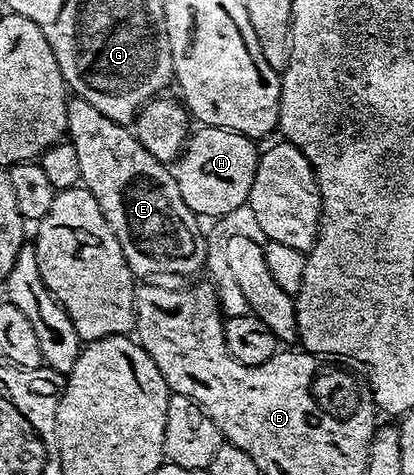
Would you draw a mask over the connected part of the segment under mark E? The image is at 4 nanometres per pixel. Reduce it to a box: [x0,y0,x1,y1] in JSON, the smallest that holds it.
[68,96,208,280]

